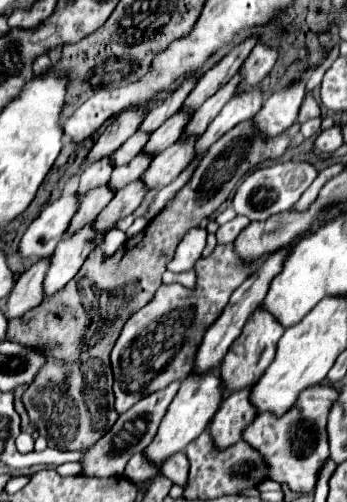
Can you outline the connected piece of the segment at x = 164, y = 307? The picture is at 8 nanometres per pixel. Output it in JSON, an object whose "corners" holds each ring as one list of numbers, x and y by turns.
{"corners":[[219,244,213,254,199,258,199,262,193,266,197,274,197,284,193,290,179,284,163,284,155,298,125,322,111,352,115,410,119,414,127,412,153,390,161,390,173,380,187,378,189,370,193,370,193,354,197,352,205,330,219,318,221,310,229,302,229,296,267,258,269,254,255,264,243,264,233,252,233,244]]}

